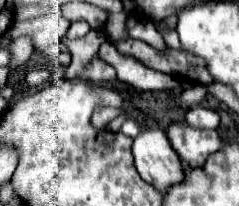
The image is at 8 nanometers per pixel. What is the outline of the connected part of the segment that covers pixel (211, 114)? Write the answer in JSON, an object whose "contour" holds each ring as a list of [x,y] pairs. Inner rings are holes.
{"contour":[[[195,106],[185,114],[185,122],[193,128],[217,128],[220,125],[220,115],[215,110]]]}

